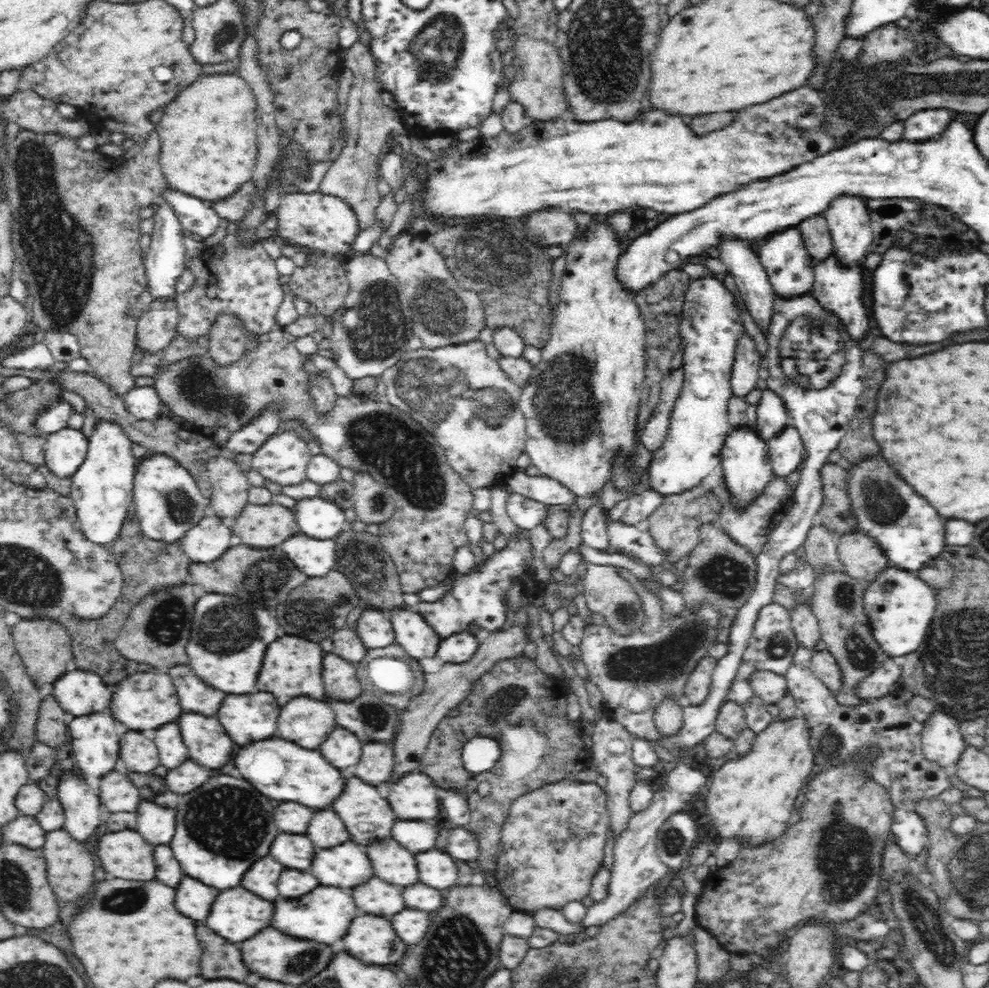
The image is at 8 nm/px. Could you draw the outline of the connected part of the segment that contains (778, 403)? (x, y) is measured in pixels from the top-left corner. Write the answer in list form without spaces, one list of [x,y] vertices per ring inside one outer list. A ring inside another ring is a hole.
[[[770,388],[763,390],[757,404],[757,424],[754,428],[758,438],[769,441],[791,425],[784,401]]]

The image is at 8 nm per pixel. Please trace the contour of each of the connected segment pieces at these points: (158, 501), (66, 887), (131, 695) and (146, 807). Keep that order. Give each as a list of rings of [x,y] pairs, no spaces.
[[[162,454],[146,455],[137,465],[133,482],[133,509],[138,517],[140,528],[147,537],[157,542],[176,543],[179,538],[184,538],[188,530],[198,526],[207,513],[210,513],[210,499],[203,488],[197,485],[195,478],[176,461]]]
[[[56,830],[46,834],[46,842],[43,846],[44,857],[48,861],[48,880],[52,884],[52,888],[56,890],[56,898],[58,902],[80,902],[90,890],[92,890],[92,882],[94,878],[94,858],[92,854],[88,854],[86,846],[80,846],[80,842],[74,842],[68,831]]]
[[[140,672],[140,674],[132,674],[128,676],[116,696],[114,696],[114,704],[112,704],[116,718],[126,724],[132,730],[156,730],[162,724],[174,722],[180,714],[180,702],[178,702],[178,692],[172,684],[172,678],[166,672]]]
[[[142,802],[138,808],[138,830],[154,846],[170,844],[176,832],[176,810]]]

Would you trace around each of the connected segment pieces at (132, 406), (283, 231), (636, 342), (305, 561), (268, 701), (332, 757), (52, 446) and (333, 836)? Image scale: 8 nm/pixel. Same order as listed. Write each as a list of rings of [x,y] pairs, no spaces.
[[[135,386],[124,396],[125,407],[139,420],[151,420],[159,416],[163,403],[153,386]]]
[[[319,191],[311,194],[296,192],[281,199],[276,233],[284,238],[286,243],[300,244],[304,249],[314,247],[330,255],[353,254],[354,242],[361,230],[361,223],[348,202],[338,196],[321,194]]]
[[[595,218],[590,228],[577,235],[572,242],[565,248],[567,250],[566,262],[562,278],[558,282],[558,304],[556,304],[556,321],[552,324],[552,334],[544,346],[541,348],[542,360],[534,366],[534,374],[532,374],[532,382],[530,389],[524,388],[520,396],[518,408],[523,412],[525,418],[525,450],[531,458],[531,464],[540,468],[540,474],[546,474],[560,481],[564,486],[570,488],[578,496],[591,496],[601,492],[604,484],[616,476],[616,468],[621,468],[623,476],[632,478],[632,474],[636,474],[636,456],[638,456],[639,432],[638,412],[641,402],[640,391],[645,377],[645,326],[643,318],[639,315],[633,297],[624,293],[620,289],[620,285],[614,279],[613,266],[616,264],[617,256],[620,254],[620,238],[609,228],[603,218]]]
[[[296,536],[284,544],[284,550],[309,577],[323,577],[330,574],[338,560],[336,539],[324,540],[310,538],[310,536]]]
[[[270,692],[228,694],[220,710],[224,726],[240,746],[276,736],[278,714],[280,704]]]
[[[336,728],[330,738],[320,746],[320,750],[324,750],[324,754],[328,754],[328,760],[334,766],[350,766],[360,762],[363,746],[362,740],[350,732],[348,728]]]
[[[64,428],[43,436],[46,465],[56,476],[71,476],[84,462],[89,439],[81,431]]]
[[[336,812],[314,814],[308,826],[308,838],[320,848],[332,848],[348,842],[348,830]]]

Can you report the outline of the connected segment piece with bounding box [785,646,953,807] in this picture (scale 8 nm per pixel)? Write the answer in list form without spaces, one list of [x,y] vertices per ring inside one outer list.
[[[802,646],[798,648],[785,677],[799,716],[806,720],[809,730],[807,743],[814,757],[814,765],[826,771],[856,764],[866,777],[885,788],[894,807],[896,804],[917,806],[924,800],[935,800],[938,794],[946,792],[951,787],[953,770],[923,759],[919,734],[925,722],[916,720],[910,713],[910,702],[917,696],[915,692],[907,686],[896,686],[872,702],[842,706],[835,700],[835,694],[812,673],[813,653]]]

